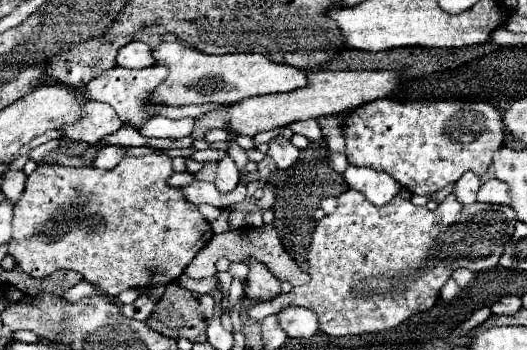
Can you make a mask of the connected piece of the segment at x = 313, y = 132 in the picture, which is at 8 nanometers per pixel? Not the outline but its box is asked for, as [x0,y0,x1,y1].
[288,119,322,143]

